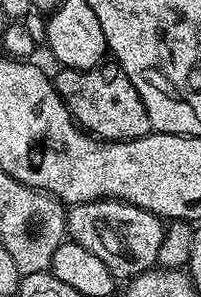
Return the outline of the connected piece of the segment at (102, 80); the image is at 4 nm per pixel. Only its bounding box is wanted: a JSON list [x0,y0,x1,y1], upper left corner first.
[54,63,152,141]

